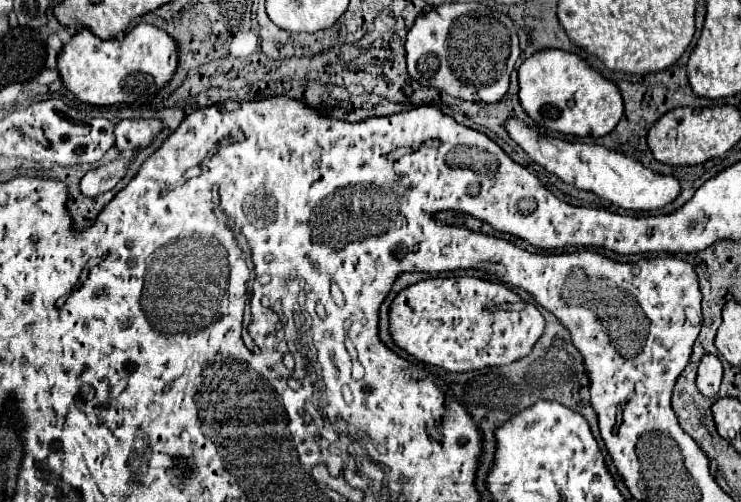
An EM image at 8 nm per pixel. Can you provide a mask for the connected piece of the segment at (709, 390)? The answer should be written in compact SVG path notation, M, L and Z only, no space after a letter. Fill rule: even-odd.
M711 353L703 355L703 359L699 361L699 369L697 369L697 387L699 387L699 391L707 397L715 397L719 393L721 377L723 377L721 361Z

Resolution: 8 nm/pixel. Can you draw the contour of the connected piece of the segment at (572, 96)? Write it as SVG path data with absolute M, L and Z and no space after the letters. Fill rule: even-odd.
M541 49L525 59L519 67L519 101L525 113L545 129L559 131L563 135L575 137L603 137L615 129L619 119L623 117L623 99L613 81L599 75L597 69L591 67L589 61L581 59L575 53L561 49Z

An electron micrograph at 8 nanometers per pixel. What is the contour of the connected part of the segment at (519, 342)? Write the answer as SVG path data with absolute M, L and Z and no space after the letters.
M435 277L403 289L389 309L395 343L415 359L447 371L509 365L531 353L545 329L545 317L503 283L479 277Z

